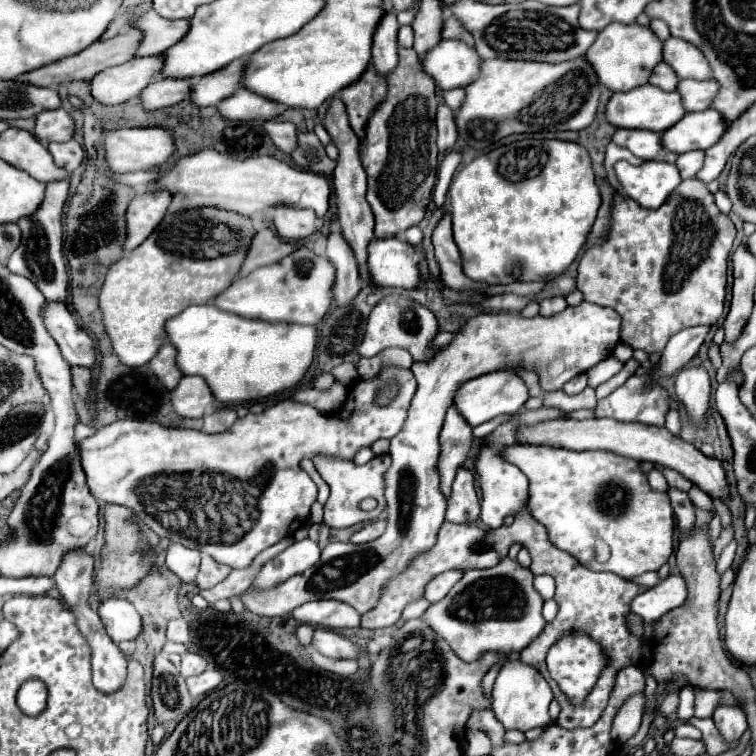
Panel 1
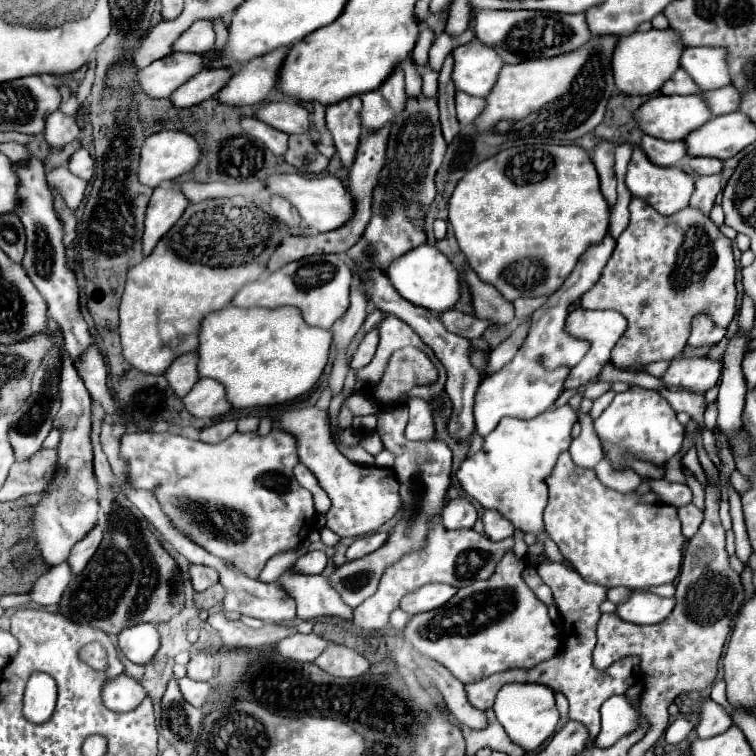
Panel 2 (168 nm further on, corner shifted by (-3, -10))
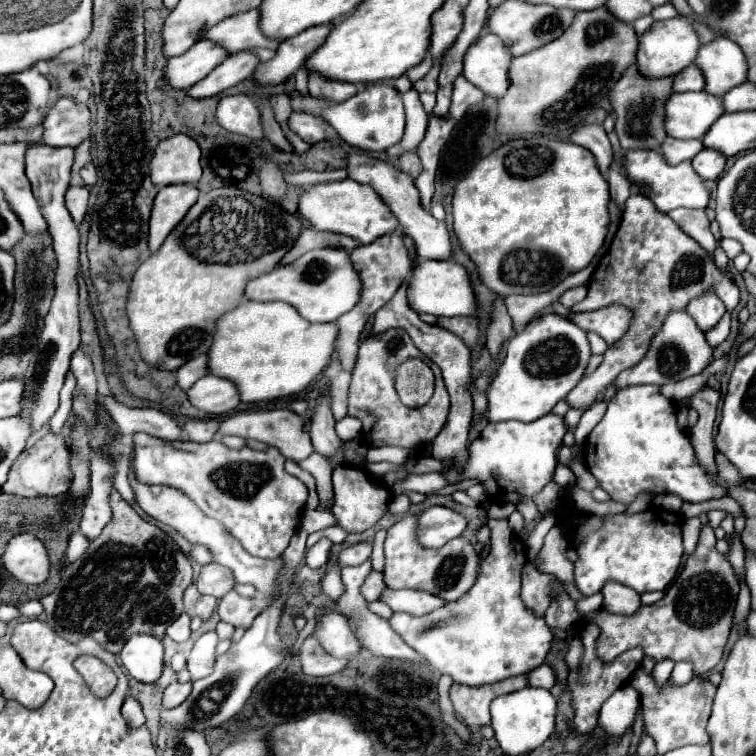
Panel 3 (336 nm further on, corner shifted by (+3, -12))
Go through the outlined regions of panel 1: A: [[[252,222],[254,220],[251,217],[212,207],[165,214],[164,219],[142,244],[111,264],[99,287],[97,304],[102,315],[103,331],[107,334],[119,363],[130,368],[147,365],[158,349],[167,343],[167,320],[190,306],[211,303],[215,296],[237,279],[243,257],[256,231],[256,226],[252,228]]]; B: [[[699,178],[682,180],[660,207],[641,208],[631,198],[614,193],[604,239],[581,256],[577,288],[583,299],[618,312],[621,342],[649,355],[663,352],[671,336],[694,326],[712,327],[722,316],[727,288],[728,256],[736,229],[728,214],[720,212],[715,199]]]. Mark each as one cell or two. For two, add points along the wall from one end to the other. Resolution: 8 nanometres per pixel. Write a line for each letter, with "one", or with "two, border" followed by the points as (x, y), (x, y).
A: one
B: one

